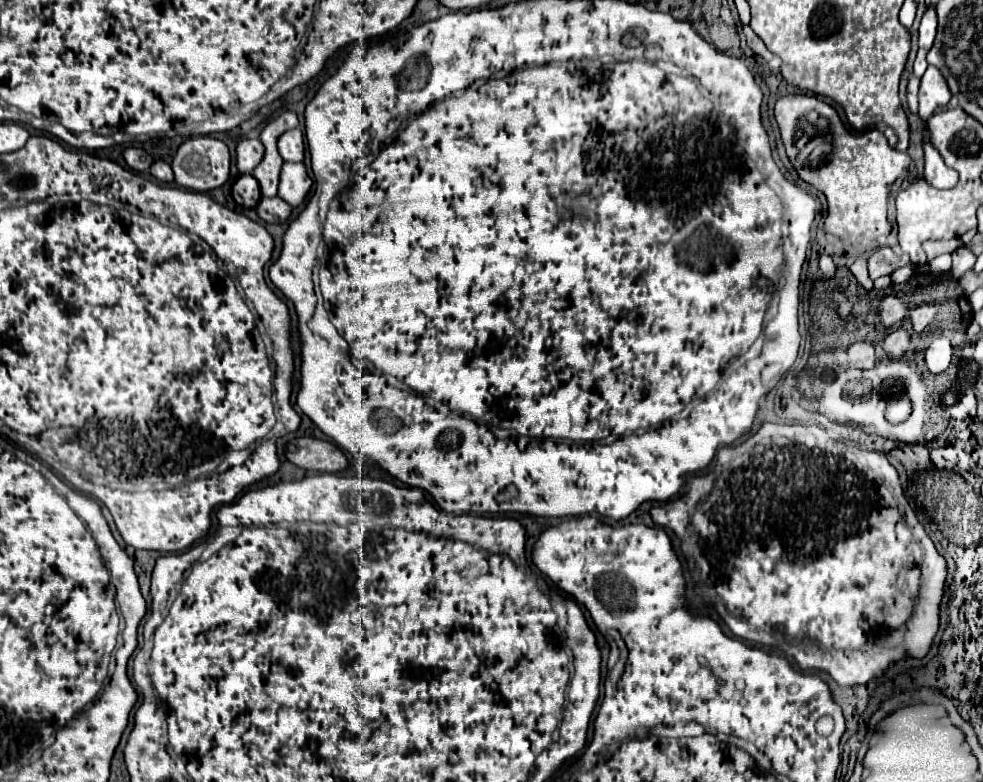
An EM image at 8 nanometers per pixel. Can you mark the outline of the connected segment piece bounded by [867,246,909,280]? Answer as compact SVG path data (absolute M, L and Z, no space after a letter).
M879 248L873 252L873 256L867 260L869 262L869 276L875 280L883 274L891 274L895 268L903 267L909 263L909 256L895 256L895 252L891 248Z

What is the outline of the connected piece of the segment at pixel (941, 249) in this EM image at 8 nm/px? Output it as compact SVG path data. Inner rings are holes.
M953 238L953 240L947 240L947 242L925 242L923 244L923 250L927 254L927 260L933 260L935 256L955 252L959 246L961 246L961 240Z

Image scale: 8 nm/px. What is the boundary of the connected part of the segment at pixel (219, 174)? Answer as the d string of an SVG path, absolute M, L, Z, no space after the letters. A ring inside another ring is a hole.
M197 136L197 138L189 138L185 140L173 162L173 172L175 172L175 182L183 188L189 190L197 190L197 192L207 192L213 188L223 186L229 180L229 168L231 168L231 154L225 142L217 140L217 138L209 138L209 136Z

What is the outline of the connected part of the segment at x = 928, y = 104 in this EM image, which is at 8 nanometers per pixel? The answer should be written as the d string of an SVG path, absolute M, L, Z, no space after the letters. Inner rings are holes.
M929 66L921 78L919 86L919 118L925 122L935 110L948 104L951 94L945 86L945 78L933 66Z

